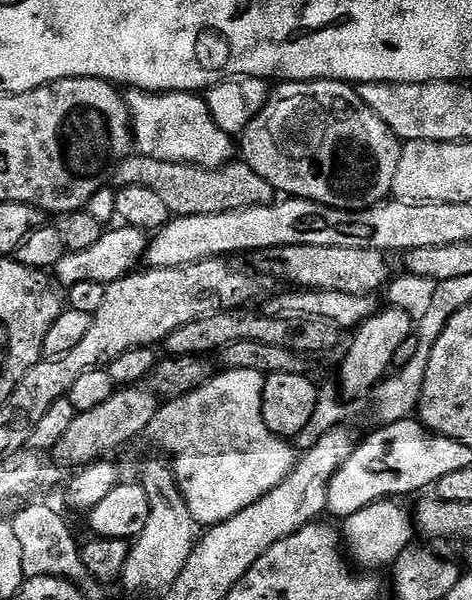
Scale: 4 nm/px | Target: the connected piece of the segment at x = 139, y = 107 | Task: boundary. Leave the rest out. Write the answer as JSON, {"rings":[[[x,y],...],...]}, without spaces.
{"rings":[[[128,90],[125,95],[127,112],[131,114],[131,134],[133,147],[138,154],[148,155],[157,161],[173,161],[188,163],[194,167],[224,167],[237,155],[236,140],[225,129],[221,129],[213,121],[209,113],[207,100],[202,94],[190,91],[136,91]]]}

